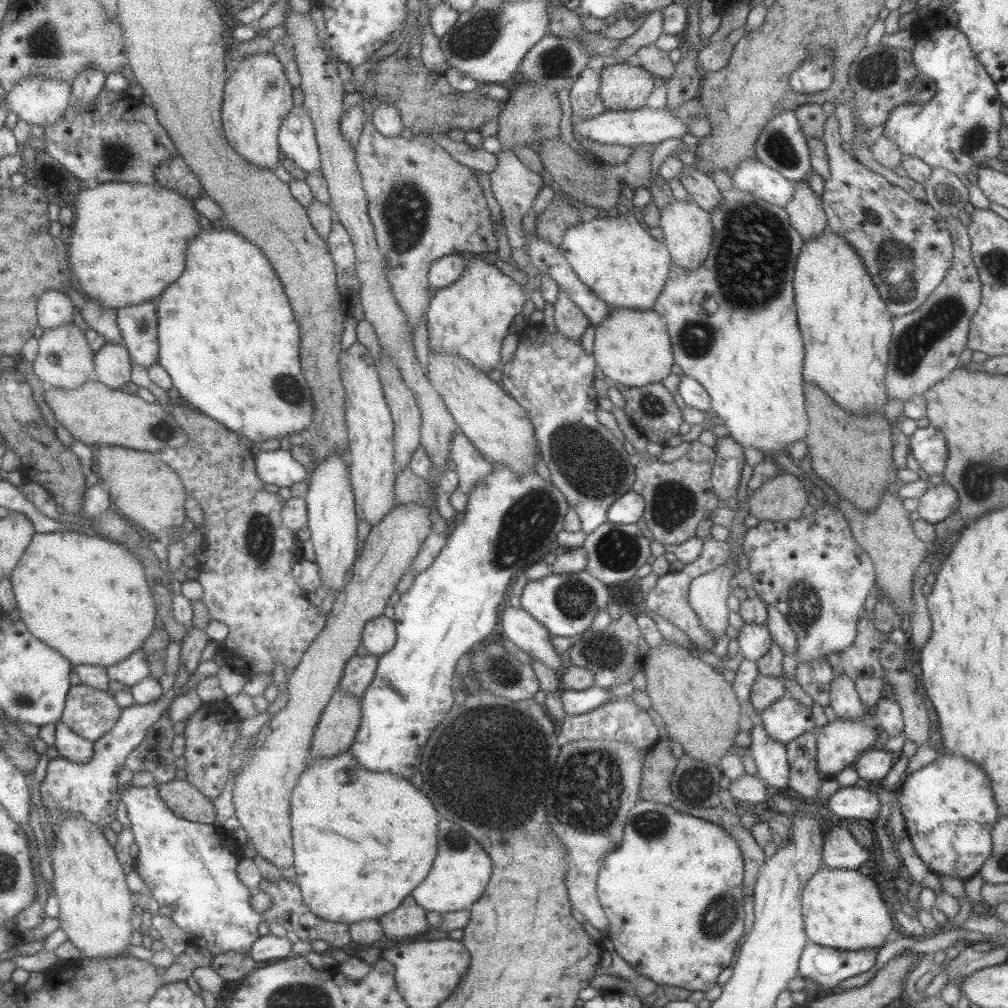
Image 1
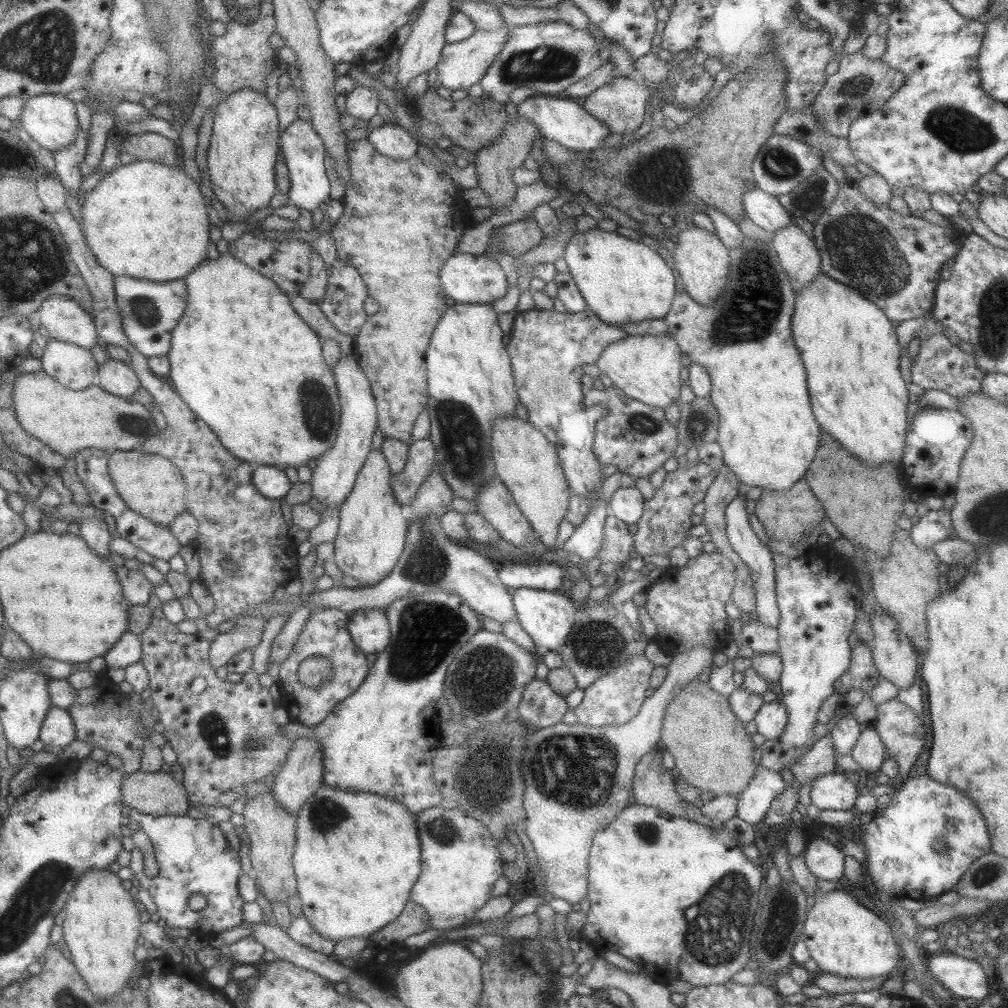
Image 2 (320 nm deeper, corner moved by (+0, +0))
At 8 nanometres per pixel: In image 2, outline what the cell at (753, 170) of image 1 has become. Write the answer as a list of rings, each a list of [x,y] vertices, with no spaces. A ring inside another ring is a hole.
[[[756,185],[742,196],[742,206],[744,215],[770,234],[793,222],[776,197],[759,190]]]

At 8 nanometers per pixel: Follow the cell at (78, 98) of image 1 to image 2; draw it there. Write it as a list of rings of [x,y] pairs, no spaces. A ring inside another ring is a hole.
[[[80,128],[75,133],[76,139],[67,148],[60,148],[53,152],[55,162],[55,174],[64,186],[69,196],[80,196],[82,194],[79,185],[82,182],[82,175],[79,173],[79,164],[83,162],[85,148],[87,146],[86,136]]]

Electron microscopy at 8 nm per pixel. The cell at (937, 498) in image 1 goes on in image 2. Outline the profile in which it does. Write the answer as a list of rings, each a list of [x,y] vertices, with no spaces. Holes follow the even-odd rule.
[[[942,508],[922,515],[917,523],[912,524],[909,533],[915,546],[931,549],[936,542],[949,538],[952,531],[950,511]]]

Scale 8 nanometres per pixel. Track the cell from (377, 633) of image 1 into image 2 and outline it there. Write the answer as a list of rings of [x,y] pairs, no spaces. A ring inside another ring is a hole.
[[[358,609],[349,615],[347,630],[351,640],[365,654],[380,653],[388,646],[390,626],[383,609]]]

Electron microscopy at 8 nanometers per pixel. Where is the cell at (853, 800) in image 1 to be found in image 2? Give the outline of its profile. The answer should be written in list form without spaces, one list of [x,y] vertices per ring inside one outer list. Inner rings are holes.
[[[832,771],[819,775],[809,790],[811,805],[821,810],[849,810],[857,798],[854,778]]]

